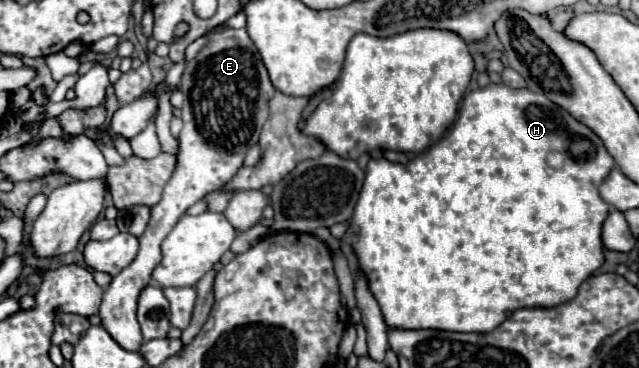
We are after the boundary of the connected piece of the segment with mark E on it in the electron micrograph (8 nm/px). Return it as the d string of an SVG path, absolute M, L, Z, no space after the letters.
M228 28L214 34L198 56L186 64L180 92L184 94L184 128L178 136L180 148L176 170L164 186L162 200L152 206L148 228L142 238L138 238L140 250L136 260L112 278L100 306L102 326L120 346L126 346L126 350L138 350L142 346L142 332L136 320L136 300L142 288L150 284L152 270L162 258L160 244L192 204L226 184L238 172L250 144L258 142L260 130L268 118L270 96L274 96L276 90L246 28Z

